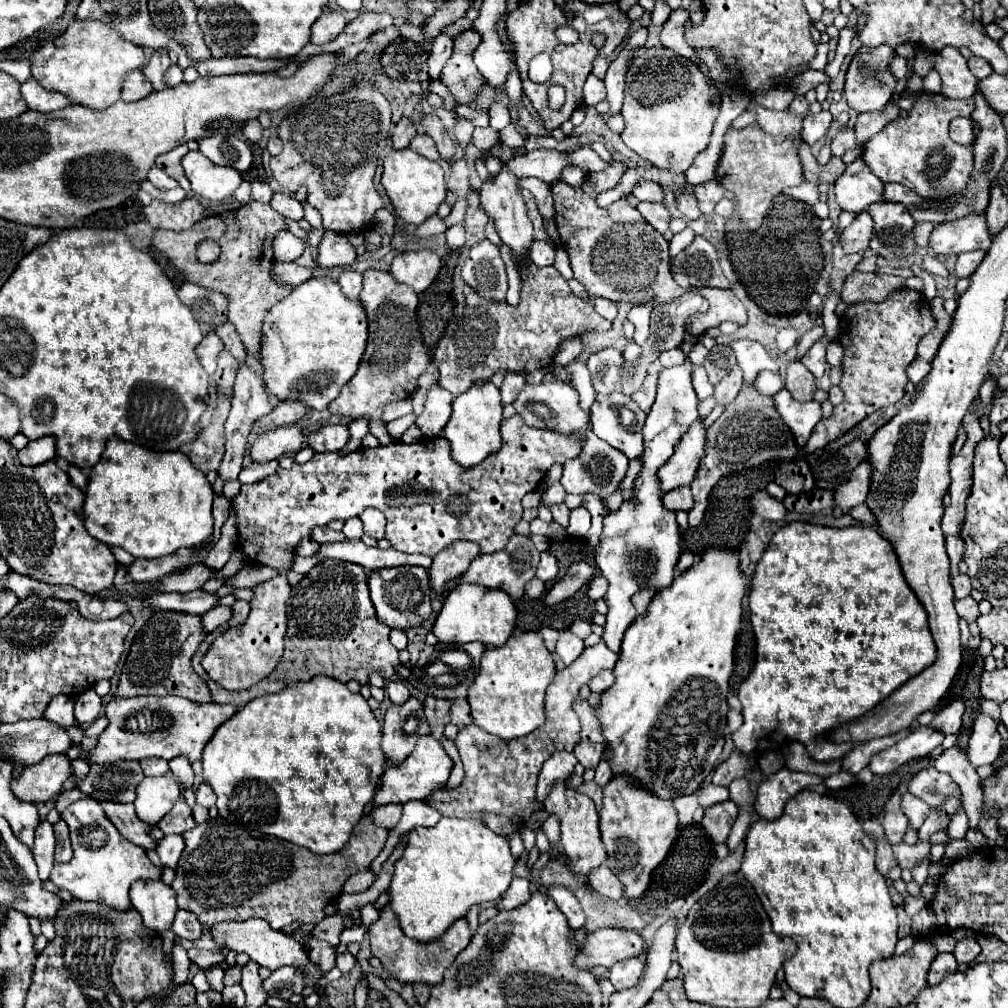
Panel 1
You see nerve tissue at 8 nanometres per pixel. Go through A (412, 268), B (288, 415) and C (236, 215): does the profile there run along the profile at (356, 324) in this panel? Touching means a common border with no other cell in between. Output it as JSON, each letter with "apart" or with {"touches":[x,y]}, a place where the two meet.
{"A":"apart","B":{"touches":[298,399]},"C":{"touches":[264,321]}}

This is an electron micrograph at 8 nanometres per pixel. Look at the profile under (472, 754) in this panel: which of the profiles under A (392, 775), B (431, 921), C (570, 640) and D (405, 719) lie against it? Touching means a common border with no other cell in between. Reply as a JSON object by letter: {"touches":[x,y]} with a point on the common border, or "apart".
{"A":{"touches":[433,791]},"B":{"touches":[462,817]},"C":{"touches":[576,658]},"D":"apart"}

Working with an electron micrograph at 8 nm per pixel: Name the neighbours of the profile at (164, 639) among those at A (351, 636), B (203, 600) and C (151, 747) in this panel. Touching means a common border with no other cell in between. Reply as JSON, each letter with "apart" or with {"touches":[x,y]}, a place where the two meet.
{"A":{"touches":[210,692]},"B":{"touches":[178,610]},"C":{"touches":[164,696]}}

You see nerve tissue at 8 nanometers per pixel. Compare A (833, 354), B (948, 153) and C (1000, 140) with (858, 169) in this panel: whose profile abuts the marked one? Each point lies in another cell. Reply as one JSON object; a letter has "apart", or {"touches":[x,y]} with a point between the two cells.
{"A":"apart","B":{"touches":[871,171]},"C":{"touches":[883,190]}}

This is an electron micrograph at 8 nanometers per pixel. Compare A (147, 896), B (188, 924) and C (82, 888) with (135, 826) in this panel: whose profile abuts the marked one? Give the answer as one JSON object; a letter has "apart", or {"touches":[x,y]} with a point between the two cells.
{"A":"apart","B":"apart","C":{"touches":[118,830]}}

